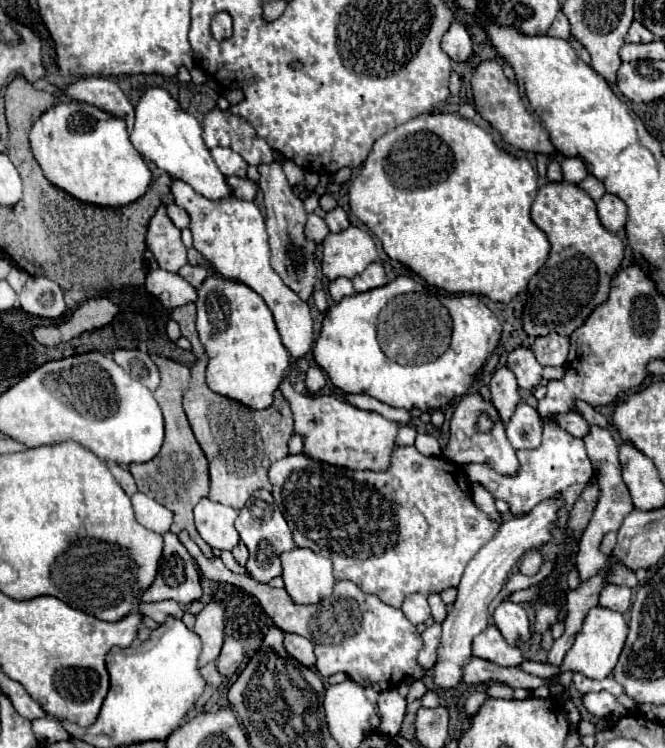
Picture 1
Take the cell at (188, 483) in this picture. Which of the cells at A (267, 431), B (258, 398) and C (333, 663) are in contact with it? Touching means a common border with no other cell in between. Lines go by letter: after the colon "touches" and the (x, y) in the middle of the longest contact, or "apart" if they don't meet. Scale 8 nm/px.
A: touches (203, 454)
B: apart
C: touches (187, 534)

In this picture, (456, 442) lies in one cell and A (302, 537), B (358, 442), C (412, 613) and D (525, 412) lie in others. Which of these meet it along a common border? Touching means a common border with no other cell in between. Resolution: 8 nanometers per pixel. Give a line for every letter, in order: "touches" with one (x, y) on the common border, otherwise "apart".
A: touches (451, 461)
B: apart
C: apart
D: touches (508, 440)

